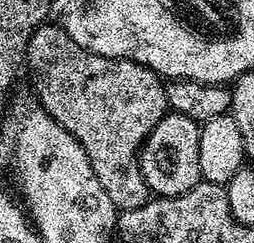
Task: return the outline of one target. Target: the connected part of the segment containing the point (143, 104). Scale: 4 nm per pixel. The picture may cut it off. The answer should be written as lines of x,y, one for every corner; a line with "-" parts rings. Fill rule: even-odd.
57,22
40,24
35,34
31,34
25,54
28,75
33,75
32,91
47,114
51,114
51,118
55,118
55,122
59,122
59,126
63,126
63,130
70,132
79,146
83,146
91,162
91,170
95,170
95,178
99,178
99,186
107,190
107,198
111,198
119,210
143,206
151,193
141,173
139,157
151,130
155,130
165,113
170,111
165,93
166,81
134,60
112,60
103,54
87,51
75,43

